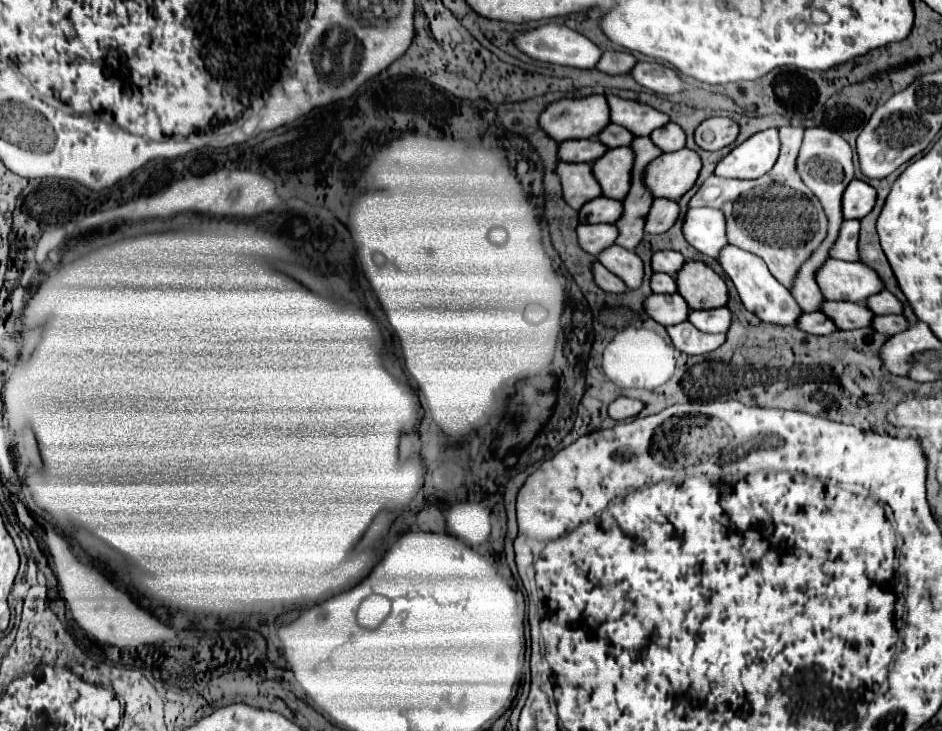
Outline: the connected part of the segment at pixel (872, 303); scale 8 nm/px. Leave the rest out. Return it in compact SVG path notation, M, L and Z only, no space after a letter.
M880 291L866 301L868 309L874 315L886 315L886 313L902 313L902 303L890 293L890 291Z

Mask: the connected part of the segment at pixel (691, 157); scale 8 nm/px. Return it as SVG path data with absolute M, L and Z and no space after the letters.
M680 149L674 153L662 153L660 157L656 157L644 171L644 183L650 191L654 191L654 197L666 197L666 199L680 199L696 181L698 173L700 173L700 157L696 151L692 149Z

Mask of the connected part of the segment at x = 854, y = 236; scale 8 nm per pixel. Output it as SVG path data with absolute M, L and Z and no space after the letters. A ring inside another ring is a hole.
M844 221L840 227L840 235L836 243L832 245L832 259L842 259L842 261L856 261L858 259L858 229L860 221Z

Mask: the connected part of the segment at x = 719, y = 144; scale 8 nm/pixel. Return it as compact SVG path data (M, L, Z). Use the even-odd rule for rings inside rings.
M710 117L696 127L694 141L700 149L718 151L730 143L734 143L738 135L738 125L726 117Z

